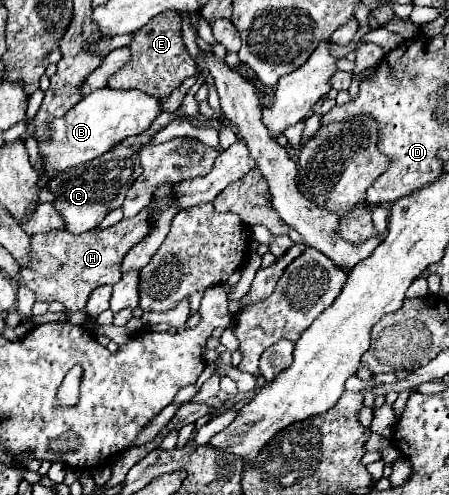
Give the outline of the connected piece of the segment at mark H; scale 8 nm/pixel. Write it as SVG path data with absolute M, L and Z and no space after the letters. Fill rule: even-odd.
M148 204L134 218L124 218L110 228L94 228L84 234L70 234L68 230L52 230L46 234L36 234L30 238L30 258L24 268L16 274L16 278L28 286L38 302L58 300L68 312L84 310L88 302L88 294L104 284L116 284L122 278L120 262L126 252L136 246L146 234L150 234L150 210Z

